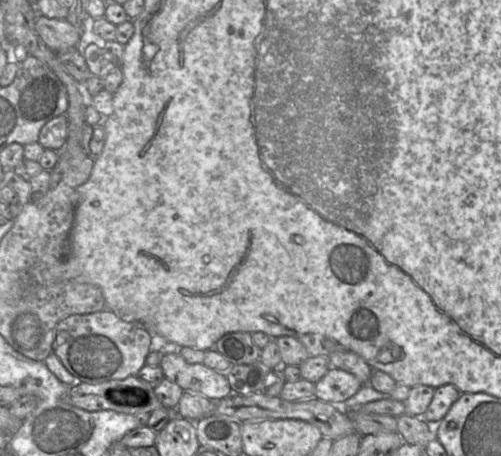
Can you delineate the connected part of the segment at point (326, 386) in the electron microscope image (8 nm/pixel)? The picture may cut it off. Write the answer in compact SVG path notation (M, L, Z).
M330 367L328 372L315 383L315 397L324 402L341 404L355 395L362 383L351 373Z

